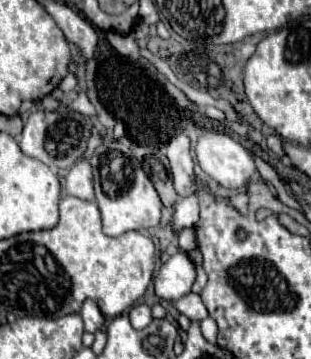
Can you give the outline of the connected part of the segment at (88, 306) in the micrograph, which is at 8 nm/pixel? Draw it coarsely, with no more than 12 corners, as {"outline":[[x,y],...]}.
{"outline":[[85,300],[81,318],[85,332],[95,332],[103,326],[105,316],[95,302]]}

